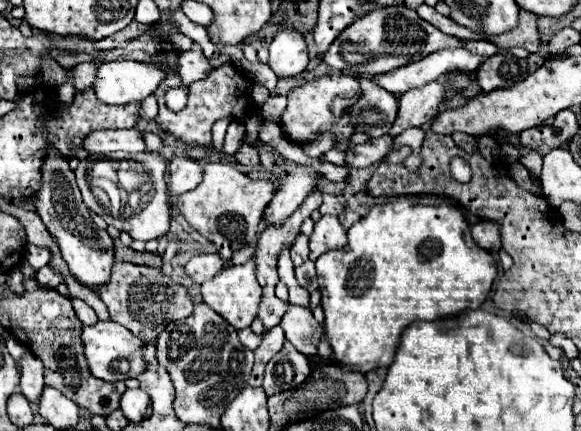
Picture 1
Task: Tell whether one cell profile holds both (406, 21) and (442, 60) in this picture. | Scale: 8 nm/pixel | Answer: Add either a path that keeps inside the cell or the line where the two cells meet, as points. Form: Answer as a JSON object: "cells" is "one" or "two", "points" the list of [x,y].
{"cells":"two","points":[[375,76],[385,75],[400,67],[408,66],[408,63],[415,63],[431,55],[434,51],[462,45]]}

